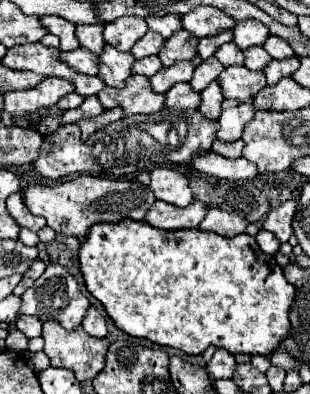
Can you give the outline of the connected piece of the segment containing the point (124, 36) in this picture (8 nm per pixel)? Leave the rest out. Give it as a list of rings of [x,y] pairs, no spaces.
[[[124,16],[120,20],[104,24],[104,38],[116,50],[130,50],[146,32],[146,22],[136,16]]]

